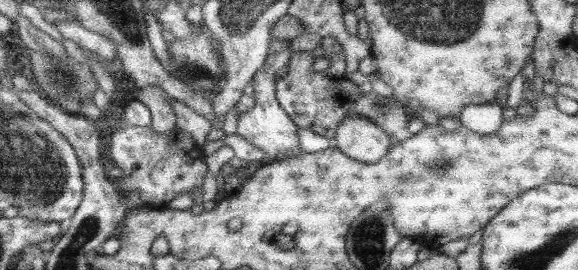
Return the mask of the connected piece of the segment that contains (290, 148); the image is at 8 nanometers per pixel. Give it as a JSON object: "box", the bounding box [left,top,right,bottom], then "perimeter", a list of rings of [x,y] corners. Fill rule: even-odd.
{"box":[234,44,302,161],"perimeter":[[[290,44],[282,47],[276,53],[268,53],[265,57],[264,63],[259,70],[256,70],[252,78],[253,84],[253,98],[254,103],[252,108],[247,111],[242,111],[237,115],[236,131],[234,134],[244,138],[258,148],[260,152],[264,153],[265,161],[279,161],[288,159],[302,153],[298,148],[298,136],[296,136],[296,129],[298,129],[292,122],[291,118],[280,108],[275,98],[275,82],[274,74],[276,71],[288,63],[291,56]]]}

